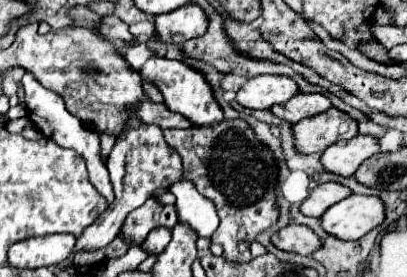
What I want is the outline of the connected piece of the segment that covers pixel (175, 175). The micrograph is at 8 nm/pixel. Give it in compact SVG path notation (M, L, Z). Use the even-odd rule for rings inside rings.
M136 105L128 109L128 121L124 123L122 133L116 137L116 143L112 147L112 153L110 153L106 165L108 165L108 171L110 171L110 181L112 181L116 199L96 219L96 223L92 223L82 233L82 237L76 241L76 251L80 251L80 249L100 249L100 247L108 245L108 241L112 241L112 237L116 237L116 233L120 231L120 227L122 227L122 223L124 223L124 219L130 211L144 205L144 201L156 189L170 187L176 181L180 181L182 175L184 175L180 155L164 141L162 129L158 125L148 125L140 119Z

